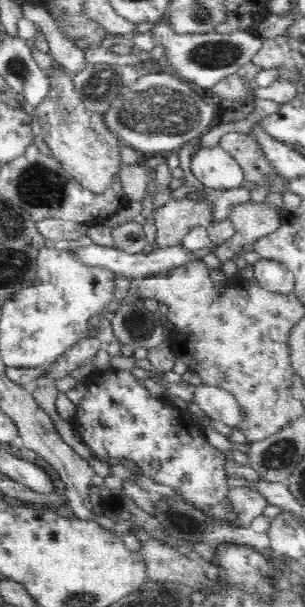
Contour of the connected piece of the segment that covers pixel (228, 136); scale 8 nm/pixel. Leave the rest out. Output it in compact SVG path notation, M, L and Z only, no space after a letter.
M228 132L222 136L218 145L222 150L231 154L244 169L244 182L242 186L248 191L254 190L253 182L260 177L268 175L274 183L273 192L286 192L285 179L278 176L273 178L277 172L270 166L270 163L264 158L264 153L255 138L249 133Z

